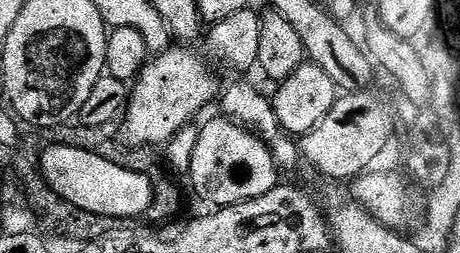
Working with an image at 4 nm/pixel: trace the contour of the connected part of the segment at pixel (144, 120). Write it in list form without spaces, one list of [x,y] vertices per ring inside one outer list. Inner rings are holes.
[[[170,47],[156,54],[141,70],[129,94],[127,112],[123,121],[129,124],[129,133],[145,145],[164,146],[181,128],[190,124],[200,109],[216,102],[219,97],[217,77],[205,66],[205,61],[189,47]]]

